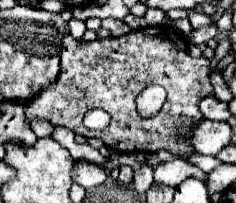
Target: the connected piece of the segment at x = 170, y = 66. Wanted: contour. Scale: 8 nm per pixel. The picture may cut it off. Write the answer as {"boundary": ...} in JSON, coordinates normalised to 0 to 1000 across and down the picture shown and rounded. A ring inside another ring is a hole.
{"boundary":[[[631,128],[606,148],[547,158],[530,177],[479,187],[479,197],[403,197],[403,207],[343,207],[301,187],[292,167],[267,187],[258,236],[258,345],[242,394],[174,443],[148,483],[114,502],[106,571],[114,581],[191,581],[208,601],[242,601],[242,621],[275,621],[343,670],[394,670],[419,680],[453,729],[504,759],[555,759],[555,749],[657,749],[657,739],[716,739],[742,759],[809,759],[809,709],[775,690],[758,660],[792,650],[792,621],[809,601],[835,601],[860,581],[843,562],[843,502],[903,463],[903,424],[886,404],[886,296],[869,276],[818,286],[792,256],[792,197],[733,148],[725,128]],[[631,414],[682,414],[708,443],[708,493],[665,571],[648,581],[589,581],[572,542],[572,473]],[[386,532],[428,532],[470,571],[470,601],[445,640],[369,640],[352,621],[352,571]]]}

